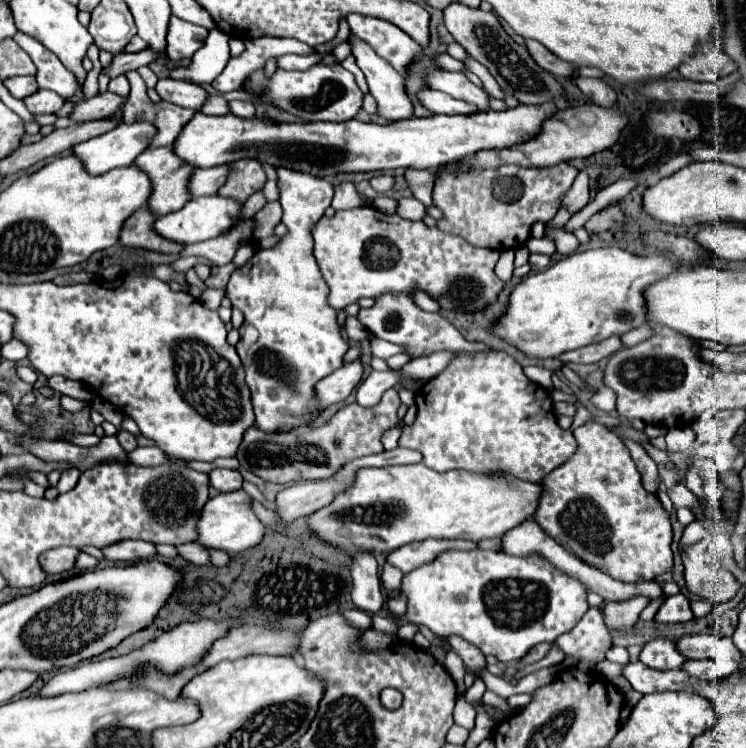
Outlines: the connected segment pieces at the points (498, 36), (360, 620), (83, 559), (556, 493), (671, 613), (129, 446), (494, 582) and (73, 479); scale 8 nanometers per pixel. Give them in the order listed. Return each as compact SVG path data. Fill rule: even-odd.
M453 2L451 6L447 6L447 10L443 10L443 22L455 42L459 42L471 58L489 68L489 72L507 96L515 96L521 104L543 104L563 92L561 84L547 70L539 68L533 62L527 48L511 40L511 36L503 30L499 18L493 12L485 12L481 8L471 10L469 6Z
M345 610L343 618L355 628L369 628L371 626L371 616L361 610Z
M81 552L77 556L77 568L79 570L95 570L97 564L99 564L99 560L93 558L93 556L89 556L89 554L85 554L85 552Z
M585 424L573 430L577 438L577 452L571 456L563 466L553 470L543 478L543 492L539 498L539 506L535 510L535 522L563 548L579 556L583 562L603 570L615 580L621 582L645 582L655 580L663 572L671 570L673 566L673 552L671 552L671 522L657 500L655 494L649 494L641 486L641 474L625 448L619 436L605 428L603 424Z
M675 594L675 596L667 596L667 600L663 602L663 606L659 608L659 612L655 614L655 622L687 622L693 618L693 612L689 608L689 598L685 594Z
M119 432L119 434L117 434L117 440L119 440L119 444L121 444L127 452L133 452L133 450L137 448L137 436L131 434L131 432Z
M449 550L435 562L413 570L403 576L401 590L407 594L407 612L400 618L400 626L417 624L427 626L437 636L461 636L469 644L477 646L485 656L495 656L499 662L521 660L533 646L543 642L555 642L561 634L569 632L579 618L587 612L587 590L581 582L575 582L567 574L553 568L539 556L509 556L495 550Z
M75 468L65 470L65 472L61 474L61 480L59 480L59 484L57 484L57 490L59 490L59 492L67 492L67 490L71 490L71 488L77 484L79 474L81 474L81 472L75 470Z

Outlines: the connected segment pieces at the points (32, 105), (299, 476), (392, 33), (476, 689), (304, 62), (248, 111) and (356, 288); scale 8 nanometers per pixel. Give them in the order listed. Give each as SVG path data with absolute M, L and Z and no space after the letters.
M37 90L37 94L25 98L25 106L31 114L55 114L63 102L65 100L51 90Z
M389 388L379 404L371 408L363 408L357 402L347 404L323 426L299 426L295 430L275 434L267 434L257 426L253 426L243 436L243 442L237 450L237 460L245 470L275 484L299 480L325 480L337 474L341 466L345 466L355 458L381 454L383 452L381 436L399 422L397 416L399 406L401 400L397 390Z
M349 14L347 22L351 36L367 42L375 54L385 58L395 70L399 70L399 74L407 74L407 66L413 64L419 54L423 54L423 48L415 40L385 20Z
M477 678L477 680L475 680L475 684L473 684L471 688L467 688L465 698L469 700L469 704L473 704L473 702L481 700L481 694L483 694L483 692L485 692L485 684L483 684L483 680L481 680L481 678Z
M285 54L277 58L277 68L283 70L305 70L311 68L313 64L317 64L321 58L321 54L311 54L311 56L293 56L293 54Z
M231 100L229 102L229 108L231 108L231 114L235 114L239 118L247 118L247 120L253 120L255 118L255 106L253 106L253 102Z
M359 206L359 208L353 208L353 210L339 210L335 212L333 218L321 218L315 226L315 232L313 232L313 240L315 240L315 258L319 260L319 270L323 274L323 280L327 282L329 286L329 304L335 308L335 310L341 310L345 308L347 304L353 304L357 302L359 298L363 296L369 296L369 298L375 298L379 294L385 294L385 292L411 292L413 288L415 290L425 290L427 294L431 294L435 300L439 300L441 308L443 310L463 310L463 312L475 312L475 310L481 310L485 308L489 302L493 302L497 298L497 294L501 292L501 288L505 286L503 280L497 280L497 274L491 274L491 250L489 248L475 248L471 246L467 240L463 240L461 236L455 236L455 234L445 234L441 232L439 228L429 228L425 222L413 222L413 220L405 220L405 218L399 218L399 216L387 216L375 208L369 208L369 206Z

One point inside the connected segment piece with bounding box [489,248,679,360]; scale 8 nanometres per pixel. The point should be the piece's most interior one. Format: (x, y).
(591, 295)

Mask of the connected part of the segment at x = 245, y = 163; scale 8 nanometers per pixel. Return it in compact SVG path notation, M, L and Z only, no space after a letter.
M245 158L239 162L231 162L227 182L219 188L219 196L233 198L235 202L243 204L251 194L259 192L265 184L265 172L257 160Z

